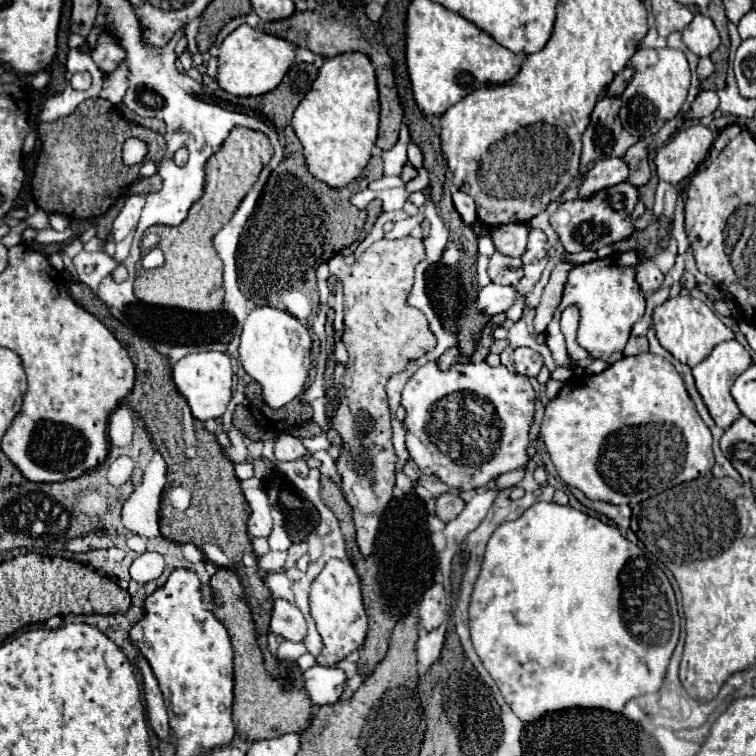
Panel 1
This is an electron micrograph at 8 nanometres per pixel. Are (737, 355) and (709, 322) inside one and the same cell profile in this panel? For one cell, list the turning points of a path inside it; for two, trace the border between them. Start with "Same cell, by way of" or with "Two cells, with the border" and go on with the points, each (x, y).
Two cells, with the border (691, 368), (704, 361), (716, 345), (735, 339)

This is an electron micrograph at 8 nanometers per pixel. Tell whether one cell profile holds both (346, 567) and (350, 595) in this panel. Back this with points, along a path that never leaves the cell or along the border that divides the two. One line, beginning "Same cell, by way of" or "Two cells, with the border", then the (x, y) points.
Same cell, by way of (341, 596)

